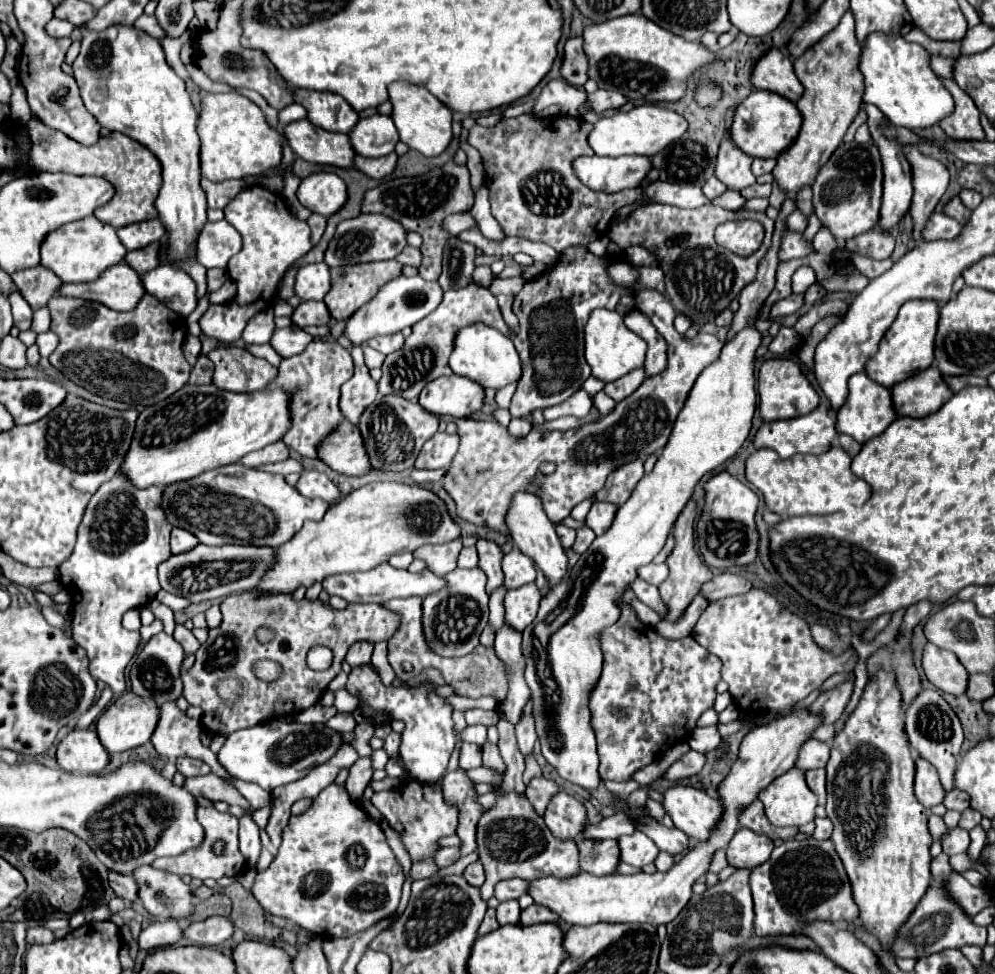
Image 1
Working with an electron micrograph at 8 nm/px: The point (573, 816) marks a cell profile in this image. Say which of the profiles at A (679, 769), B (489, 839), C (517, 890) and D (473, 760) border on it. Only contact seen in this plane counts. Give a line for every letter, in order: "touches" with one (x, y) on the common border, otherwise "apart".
A: apart
B: touches (554, 835)
C: apart
D: apart

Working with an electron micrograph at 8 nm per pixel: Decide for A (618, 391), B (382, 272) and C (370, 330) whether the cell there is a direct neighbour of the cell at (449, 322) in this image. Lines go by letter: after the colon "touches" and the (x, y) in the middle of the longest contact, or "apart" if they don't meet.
A: apart
B: apart
C: touches (431, 312)

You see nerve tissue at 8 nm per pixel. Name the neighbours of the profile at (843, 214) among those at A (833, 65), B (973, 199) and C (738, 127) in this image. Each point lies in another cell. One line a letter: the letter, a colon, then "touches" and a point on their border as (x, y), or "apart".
A: touches (825, 162)
B: apart
C: apart

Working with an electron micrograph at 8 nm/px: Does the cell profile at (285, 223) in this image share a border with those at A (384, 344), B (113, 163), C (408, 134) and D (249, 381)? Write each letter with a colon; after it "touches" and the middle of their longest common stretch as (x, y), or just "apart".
A: apart
B: apart
C: apart
D: touches (229, 343)

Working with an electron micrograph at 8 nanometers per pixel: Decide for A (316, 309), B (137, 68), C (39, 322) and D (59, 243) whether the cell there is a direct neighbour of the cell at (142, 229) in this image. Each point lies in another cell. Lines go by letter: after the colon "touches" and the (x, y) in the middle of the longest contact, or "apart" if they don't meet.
A: apart
B: touches (162, 224)
C: apart
D: touches (120, 241)

